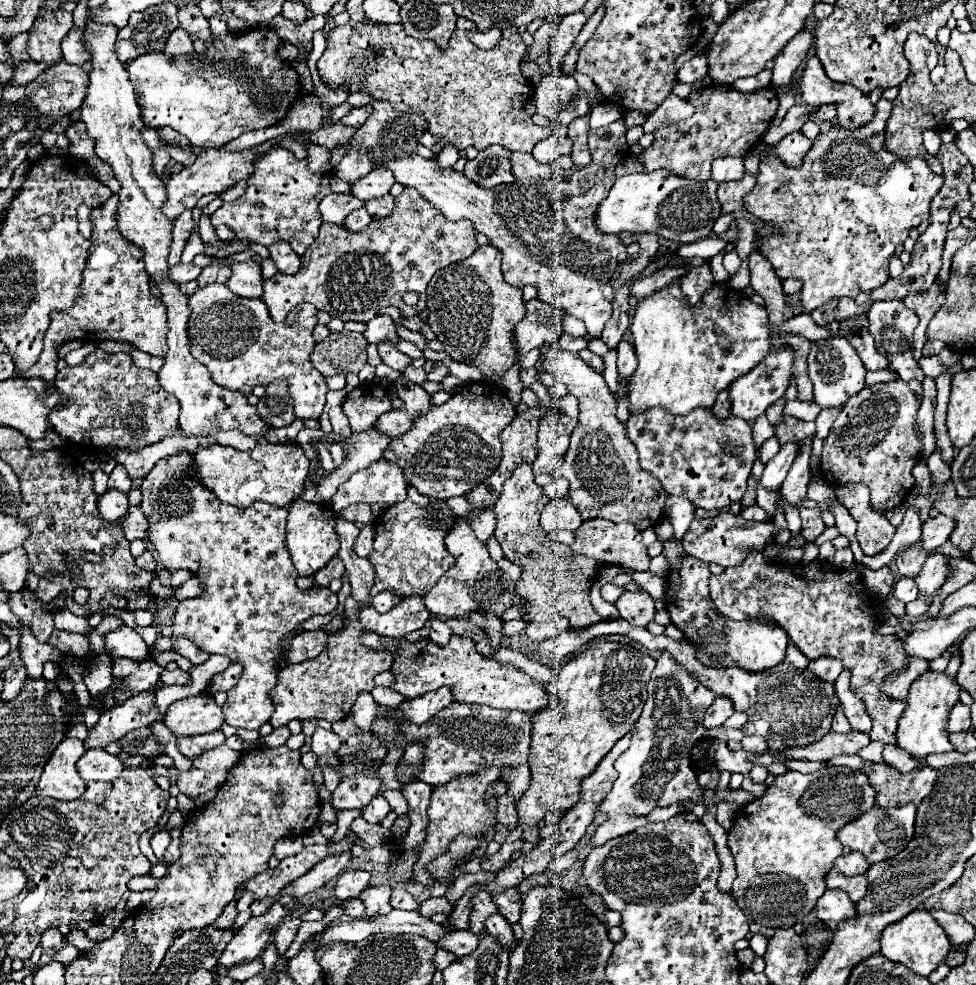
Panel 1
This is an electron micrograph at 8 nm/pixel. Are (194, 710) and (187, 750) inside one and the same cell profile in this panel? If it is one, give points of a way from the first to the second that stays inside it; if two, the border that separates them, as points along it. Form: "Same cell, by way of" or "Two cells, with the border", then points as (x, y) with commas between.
Two cells, with the border (178, 737), (196, 736), (199, 734), (210, 734), (211, 732), (216, 732), (217, 730), (221, 729)

